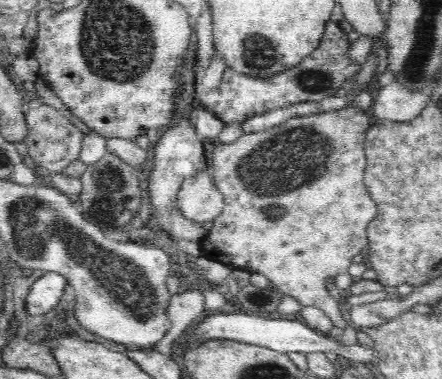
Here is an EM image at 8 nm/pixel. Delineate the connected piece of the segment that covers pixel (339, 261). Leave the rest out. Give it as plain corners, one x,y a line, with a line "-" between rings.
356,105
340,109
339,111
318,110
312,108
305,117
292,117
270,128
264,128
263,131
257,133
242,134
236,141
232,143
220,143
214,147
212,152
212,166
210,174
214,178
214,183
218,191
224,196
225,206
220,216
216,220
212,220
212,228
209,230
206,237
202,239
201,249
202,256
212,259
212,261
220,261
231,267
232,269
247,269
251,273
260,273
268,279
270,285
274,285
282,295
290,295
295,297
302,306
314,306
322,311
331,319
332,325
344,329
350,322
347,315
342,312
340,305
332,296
324,289
324,283
328,277
336,277
341,273
346,273
348,267
352,265
352,259
362,252
368,245
366,239
366,227
368,223
376,217
376,203
368,197
368,191
364,187
362,175
364,175
364,167
366,167
365,156
365,135
369,130
370,117
367,112
364,112

